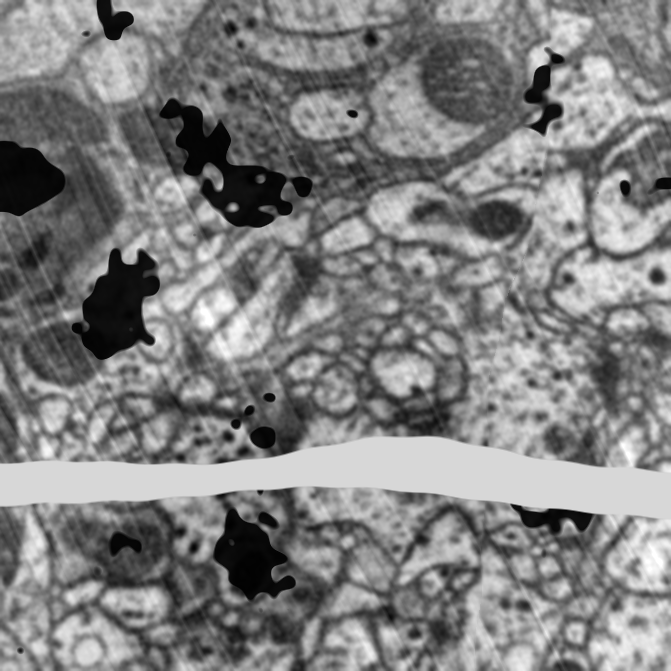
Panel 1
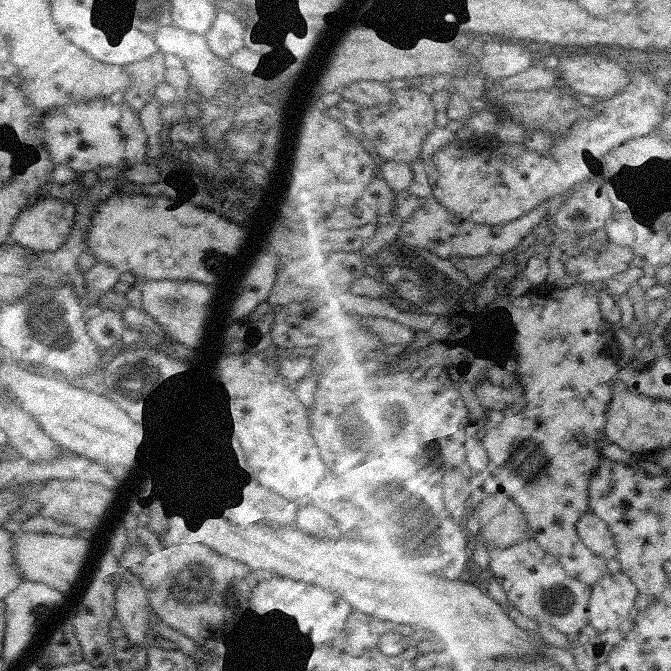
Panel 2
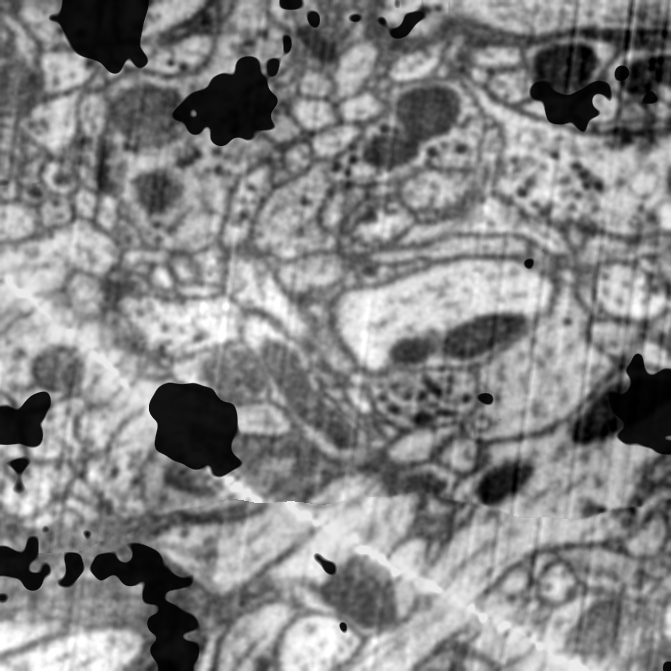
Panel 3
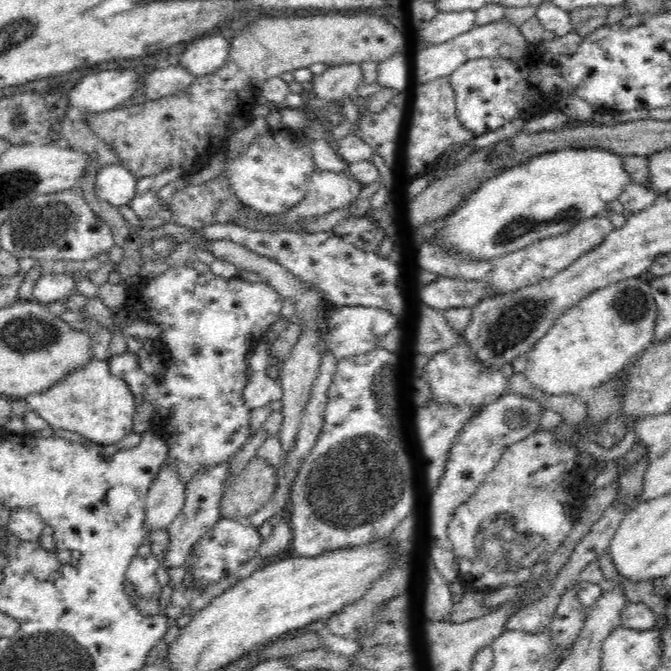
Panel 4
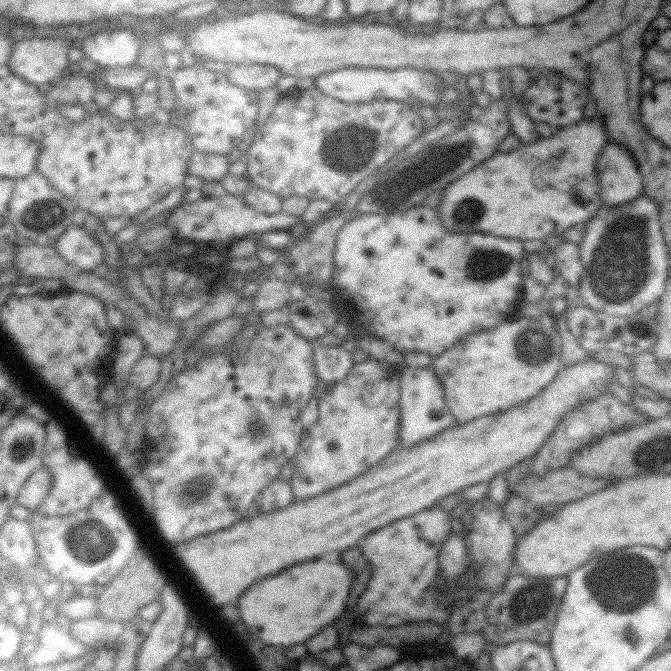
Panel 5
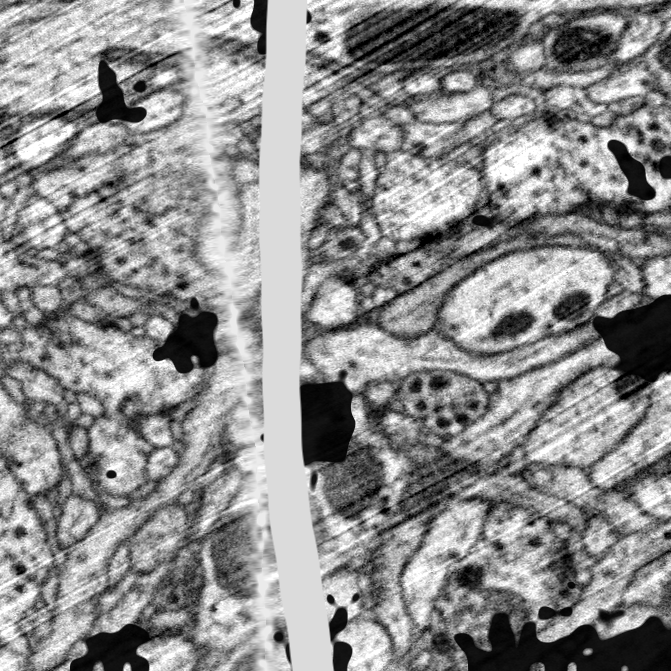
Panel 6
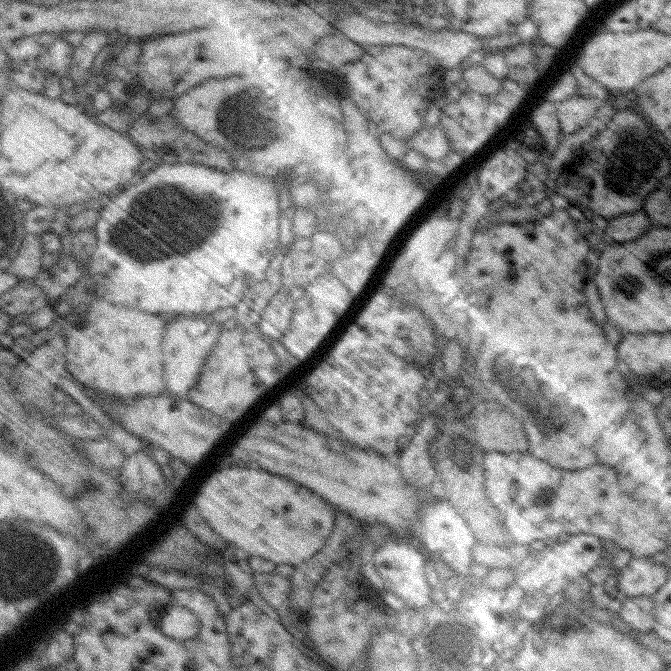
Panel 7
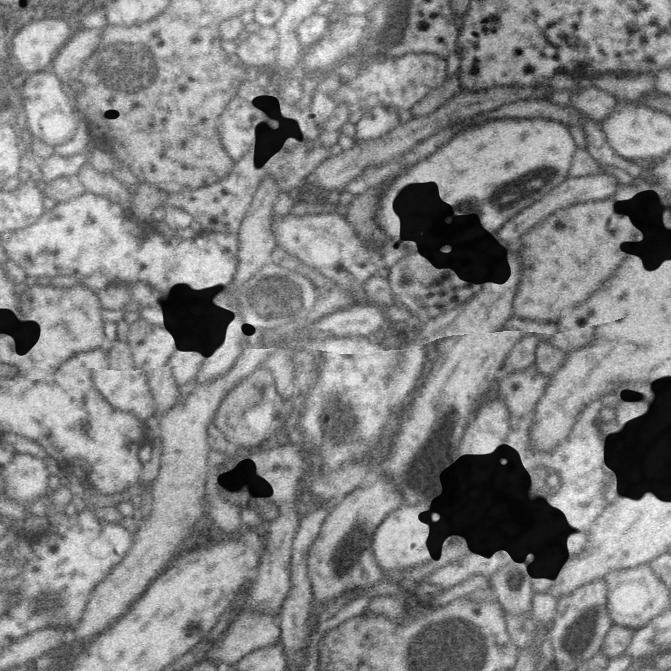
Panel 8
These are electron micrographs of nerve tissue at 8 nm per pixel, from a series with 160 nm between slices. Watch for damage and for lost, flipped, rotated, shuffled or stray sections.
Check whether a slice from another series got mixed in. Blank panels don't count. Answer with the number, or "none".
1

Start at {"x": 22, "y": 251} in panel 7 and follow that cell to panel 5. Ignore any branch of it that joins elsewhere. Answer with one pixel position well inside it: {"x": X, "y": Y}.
{"x": 568, "y": 256}

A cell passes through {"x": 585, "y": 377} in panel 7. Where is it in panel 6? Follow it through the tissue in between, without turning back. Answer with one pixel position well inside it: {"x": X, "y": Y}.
{"x": 133, "y": 377}

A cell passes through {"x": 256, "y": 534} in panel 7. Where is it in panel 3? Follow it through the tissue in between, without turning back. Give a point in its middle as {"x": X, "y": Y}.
{"x": 314, "y": 646}

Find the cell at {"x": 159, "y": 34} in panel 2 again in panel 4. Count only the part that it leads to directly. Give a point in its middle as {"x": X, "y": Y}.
{"x": 502, "y": 39}

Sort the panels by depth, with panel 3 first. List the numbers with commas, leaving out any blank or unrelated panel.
3, 8, 6, 4, 2, 5, 7

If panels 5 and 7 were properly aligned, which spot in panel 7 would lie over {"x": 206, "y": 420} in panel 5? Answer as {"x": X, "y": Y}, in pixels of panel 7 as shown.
{"x": 372, "y": 337}

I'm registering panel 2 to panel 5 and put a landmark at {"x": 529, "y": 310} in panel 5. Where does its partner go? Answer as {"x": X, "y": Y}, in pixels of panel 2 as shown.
{"x": 137, "y": 351}

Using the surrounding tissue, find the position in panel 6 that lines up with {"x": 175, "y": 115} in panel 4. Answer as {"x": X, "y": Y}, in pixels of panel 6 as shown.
{"x": 127, "y": 171}

